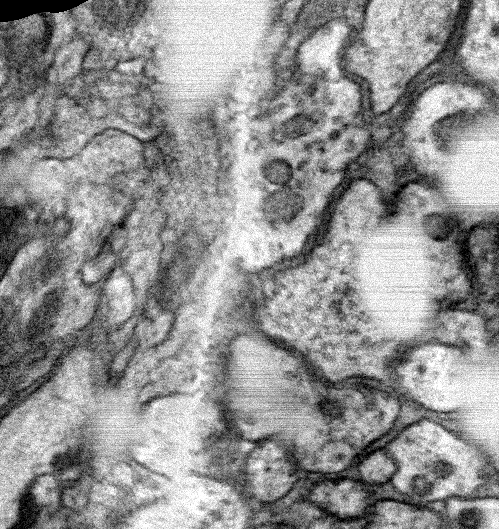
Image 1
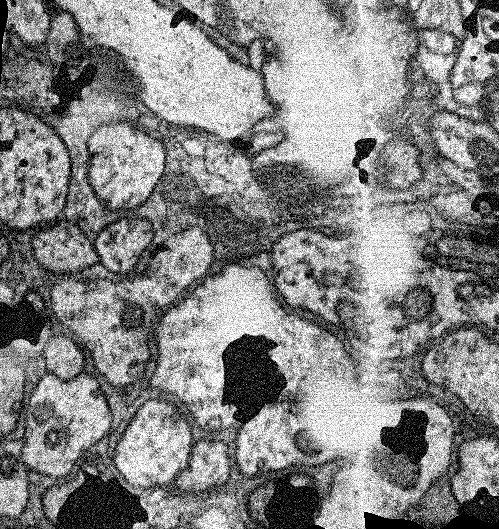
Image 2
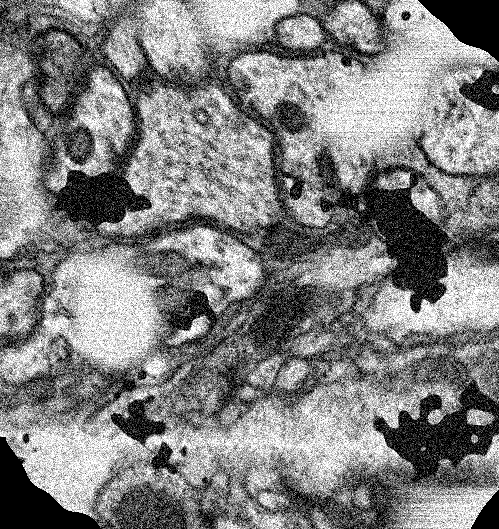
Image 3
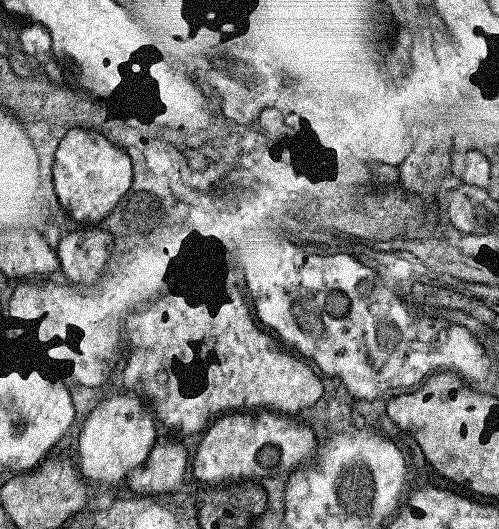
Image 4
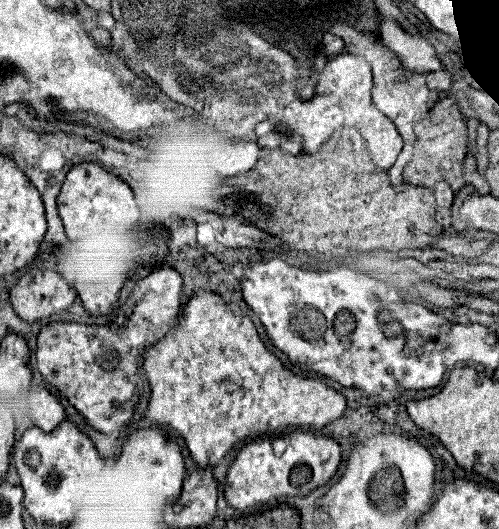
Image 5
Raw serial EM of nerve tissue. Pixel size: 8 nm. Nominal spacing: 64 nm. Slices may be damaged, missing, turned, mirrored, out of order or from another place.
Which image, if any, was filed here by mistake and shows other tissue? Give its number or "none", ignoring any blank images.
none

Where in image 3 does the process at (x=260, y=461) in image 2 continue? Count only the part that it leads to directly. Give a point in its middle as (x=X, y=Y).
(x=104, y=116)

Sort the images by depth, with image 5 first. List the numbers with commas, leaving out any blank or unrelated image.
5, 1, 4, 3, 2

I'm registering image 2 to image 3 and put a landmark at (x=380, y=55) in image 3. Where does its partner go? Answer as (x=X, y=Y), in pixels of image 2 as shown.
(x=34, y=282)

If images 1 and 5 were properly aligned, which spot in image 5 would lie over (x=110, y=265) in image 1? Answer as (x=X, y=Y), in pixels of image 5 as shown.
(x=267, y=146)

